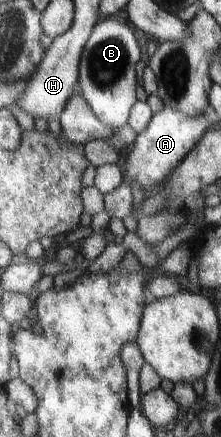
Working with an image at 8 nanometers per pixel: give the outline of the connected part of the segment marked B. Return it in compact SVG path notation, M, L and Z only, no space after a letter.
M111 16L97 22L81 56L79 84L93 111L105 125L114 130L118 131L128 124L131 110L139 101L137 89L141 82L135 71L139 61L141 47L131 24L122 23Z

